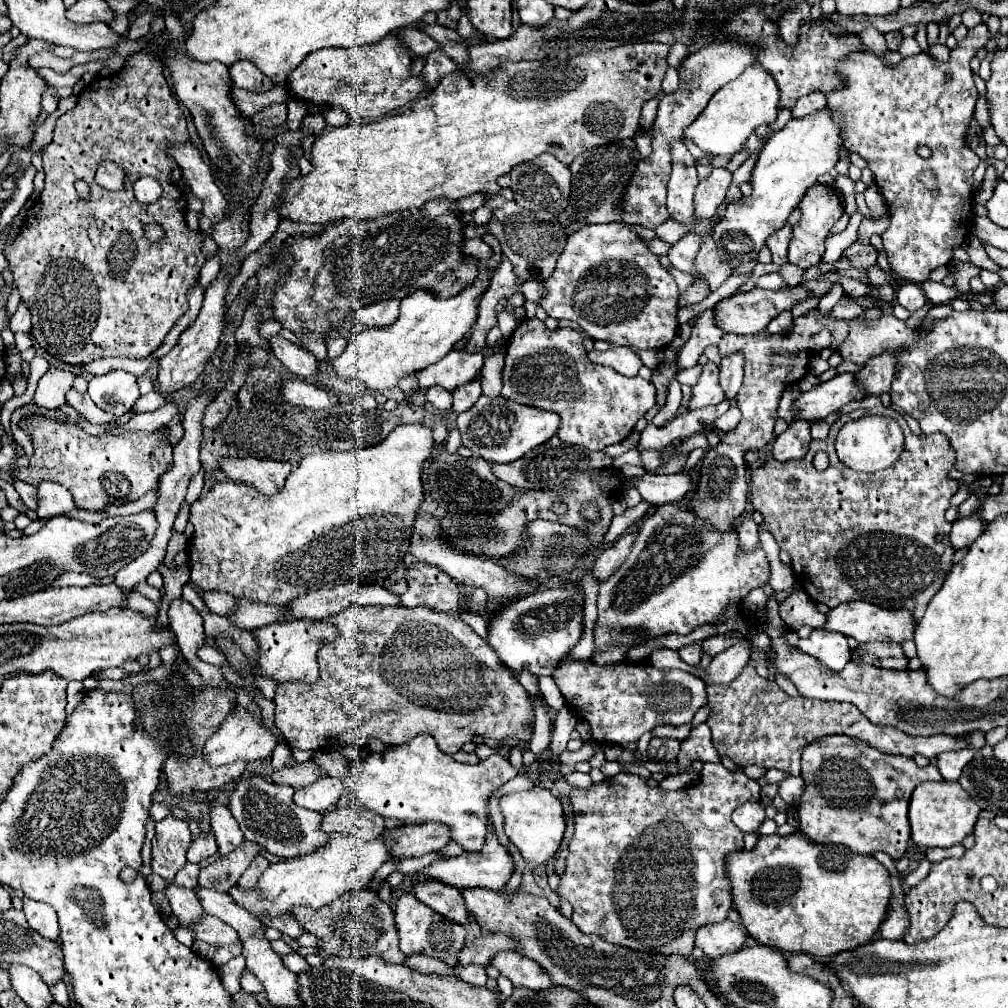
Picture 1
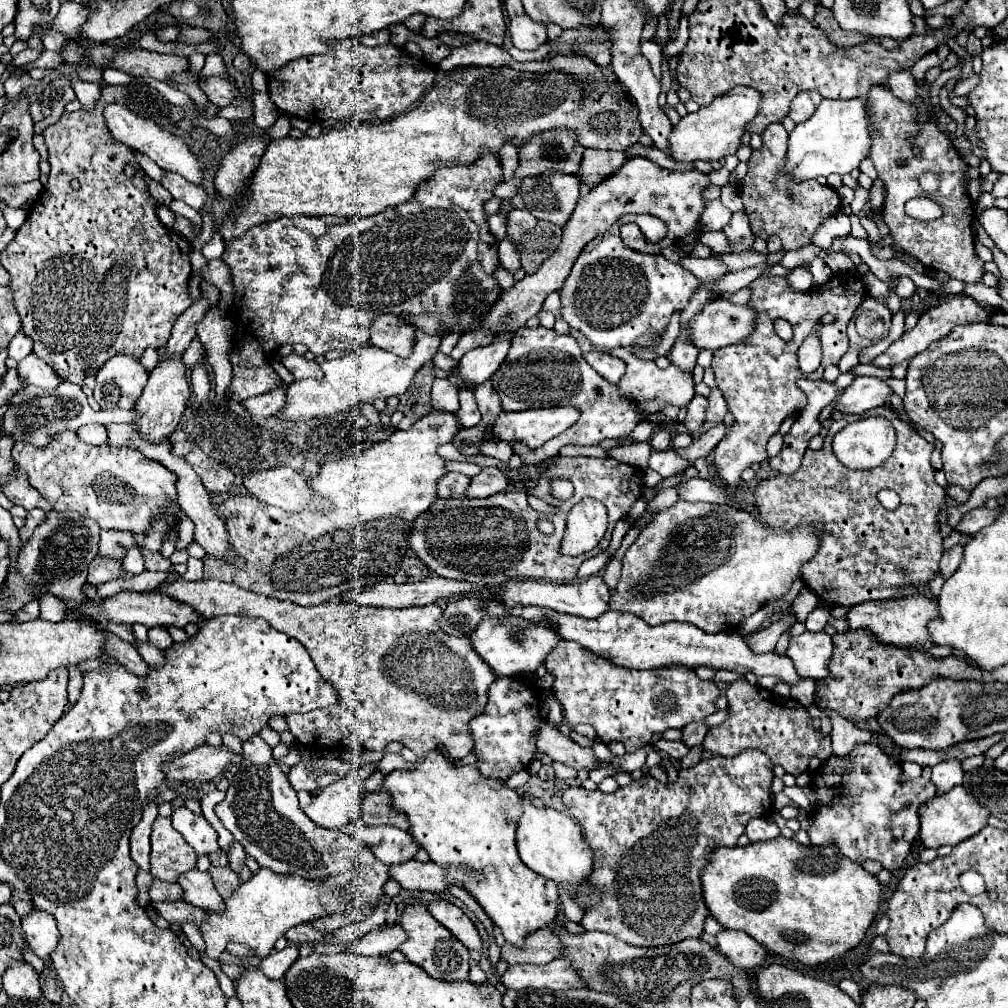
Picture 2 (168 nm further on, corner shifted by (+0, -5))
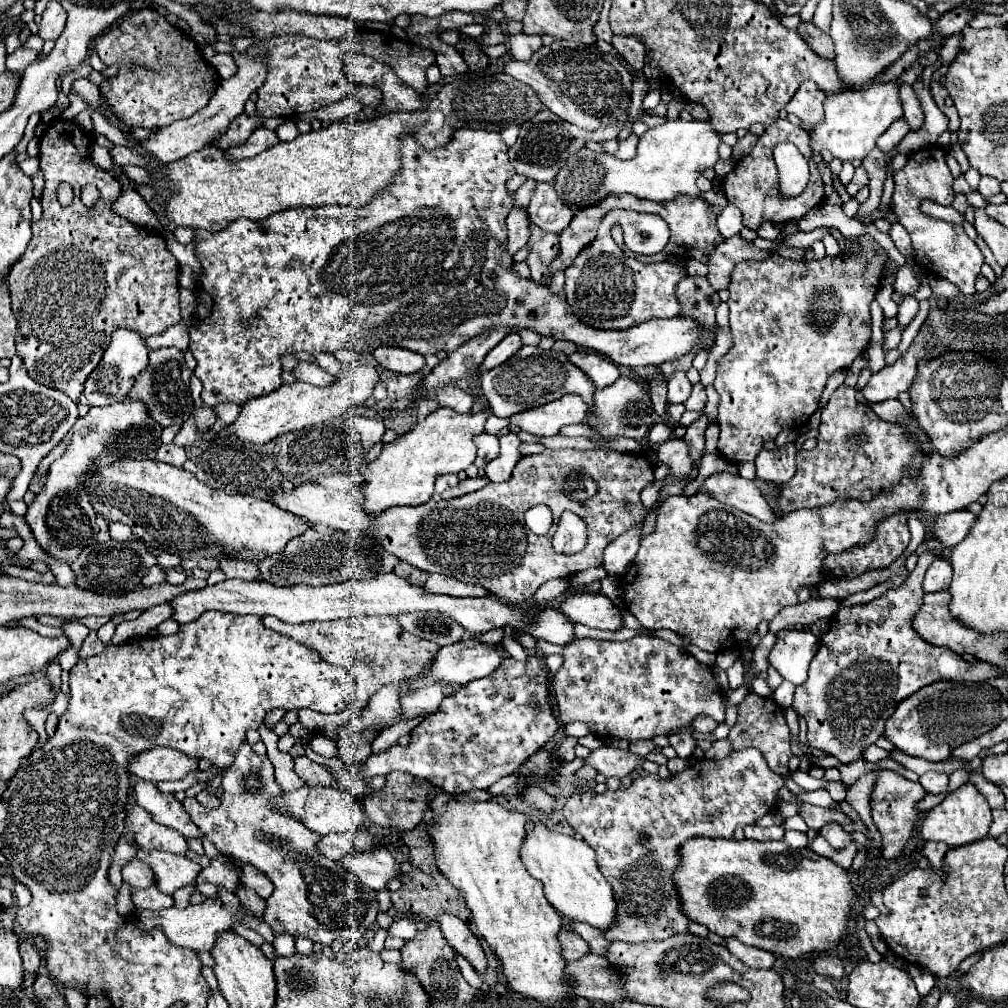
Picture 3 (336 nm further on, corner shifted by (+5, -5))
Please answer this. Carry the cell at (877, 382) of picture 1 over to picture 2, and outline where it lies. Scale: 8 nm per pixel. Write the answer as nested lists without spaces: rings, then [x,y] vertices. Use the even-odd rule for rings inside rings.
[[[954,295],[952,299],[944,301],[942,305],[936,305],[936,307],[930,307],[926,309],[922,315],[920,315],[920,321],[918,325],[912,329],[912,331],[906,331],[898,341],[894,341],[882,355],[878,355],[872,365],[880,367],[880,369],[892,369],[894,365],[898,363],[904,363],[908,361],[910,357],[918,355],[920,351],[928,349],[930,343],[942,339],[944,335],[948,335],[952,331],[952,327],[956,325],[964,325],[964,323],[978,323],[978,321],[988,321],[988,317],[992,315],[990,309],[984,309],[984,307],[978,307],[978,303],[966,295]]]

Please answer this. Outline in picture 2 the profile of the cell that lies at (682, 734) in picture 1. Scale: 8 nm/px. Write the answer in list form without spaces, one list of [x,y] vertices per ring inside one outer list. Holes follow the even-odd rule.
[[[690,723],[688,727],[684,727],[682,729],[682,741],[684,741],[684,745],[686,747],[696,747],[696,745],[700,745],[702,741],[704,741],[704,735],[706,735],[706,731],[708,731],[708,727],[706,727],[706,723]]]

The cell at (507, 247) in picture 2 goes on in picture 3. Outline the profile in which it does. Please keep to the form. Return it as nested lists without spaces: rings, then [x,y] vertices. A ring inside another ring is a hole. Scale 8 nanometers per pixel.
[[[513,207],[511,215],[507,217],[507,227],[509,227],[509,249],[507,251],[513,255],[527,243],[531,235],[527,207]]]

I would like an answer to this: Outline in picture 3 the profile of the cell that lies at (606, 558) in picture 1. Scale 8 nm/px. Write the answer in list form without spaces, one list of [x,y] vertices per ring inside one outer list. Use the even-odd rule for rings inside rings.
[[[579,593],[567,595],[561,603],[561,611],[575,623],[583,623],[601,631],[623,629],[621,611],[603,593]]]

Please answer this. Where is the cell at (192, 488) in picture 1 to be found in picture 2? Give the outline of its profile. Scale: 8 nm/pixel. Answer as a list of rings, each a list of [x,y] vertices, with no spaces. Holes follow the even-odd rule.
[[[182,512],[182,517],[178,524],[179,528],[179,539],[176,544],[177,550],[186,550],[188,544],[193,540],[194,534],[194,523]]]

